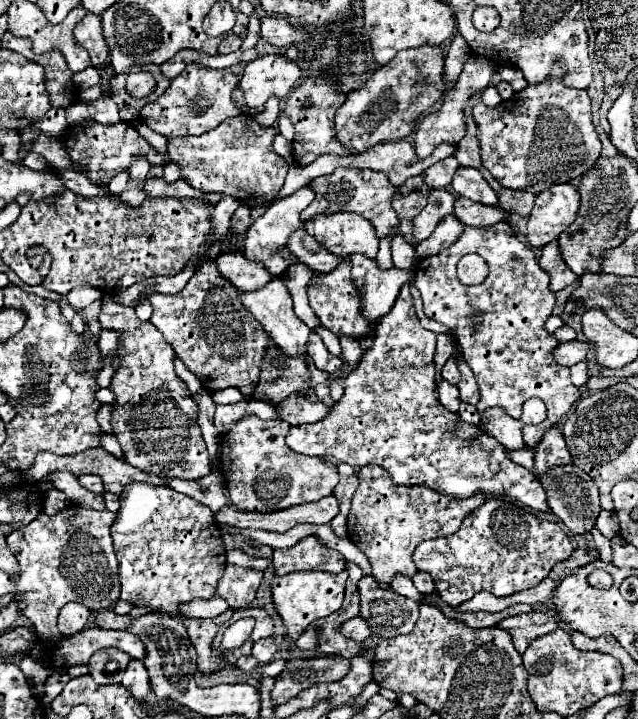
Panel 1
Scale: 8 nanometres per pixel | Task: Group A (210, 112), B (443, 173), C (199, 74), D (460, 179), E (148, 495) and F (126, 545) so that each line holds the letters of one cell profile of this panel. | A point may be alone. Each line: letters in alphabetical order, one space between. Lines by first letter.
A C
B
D
E F

